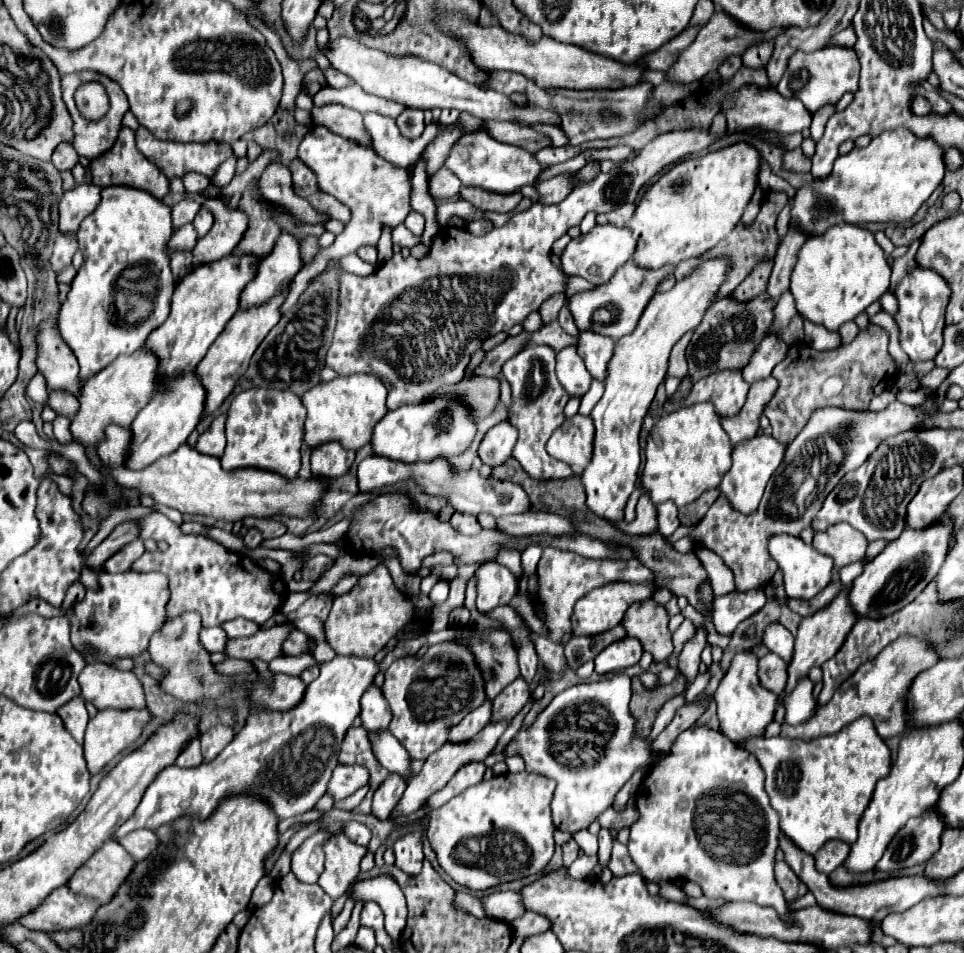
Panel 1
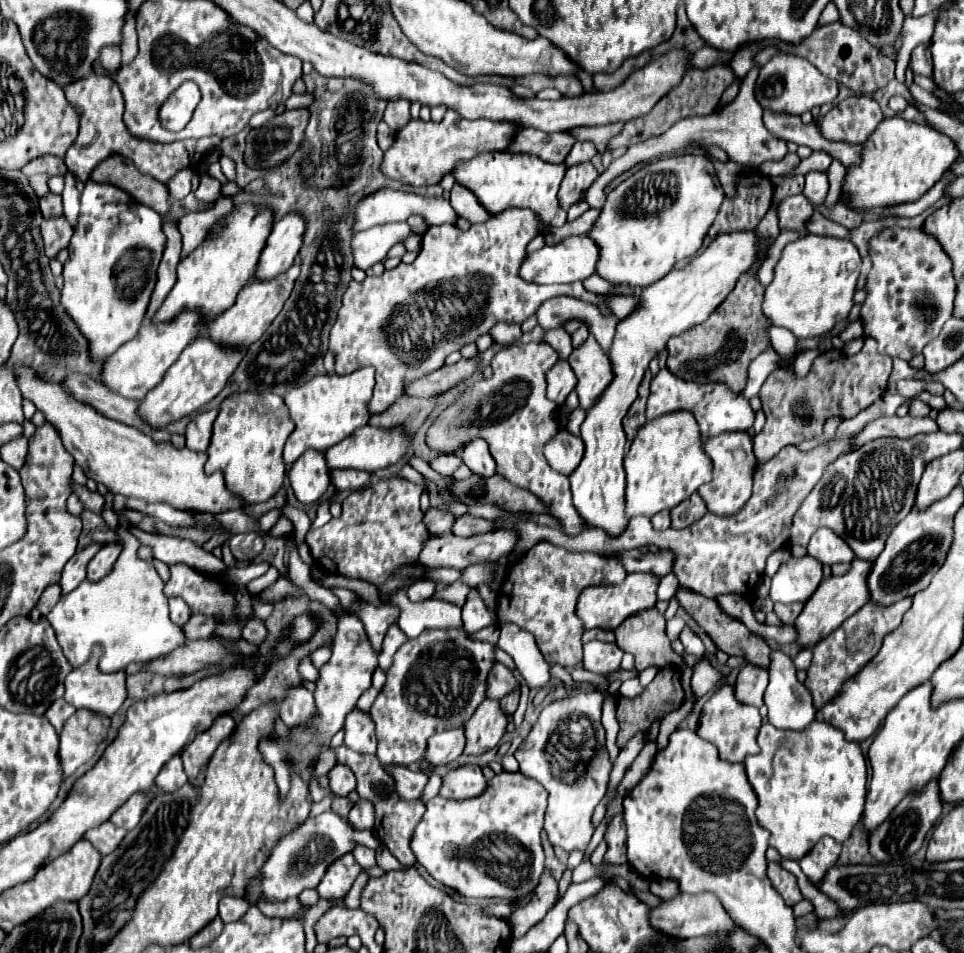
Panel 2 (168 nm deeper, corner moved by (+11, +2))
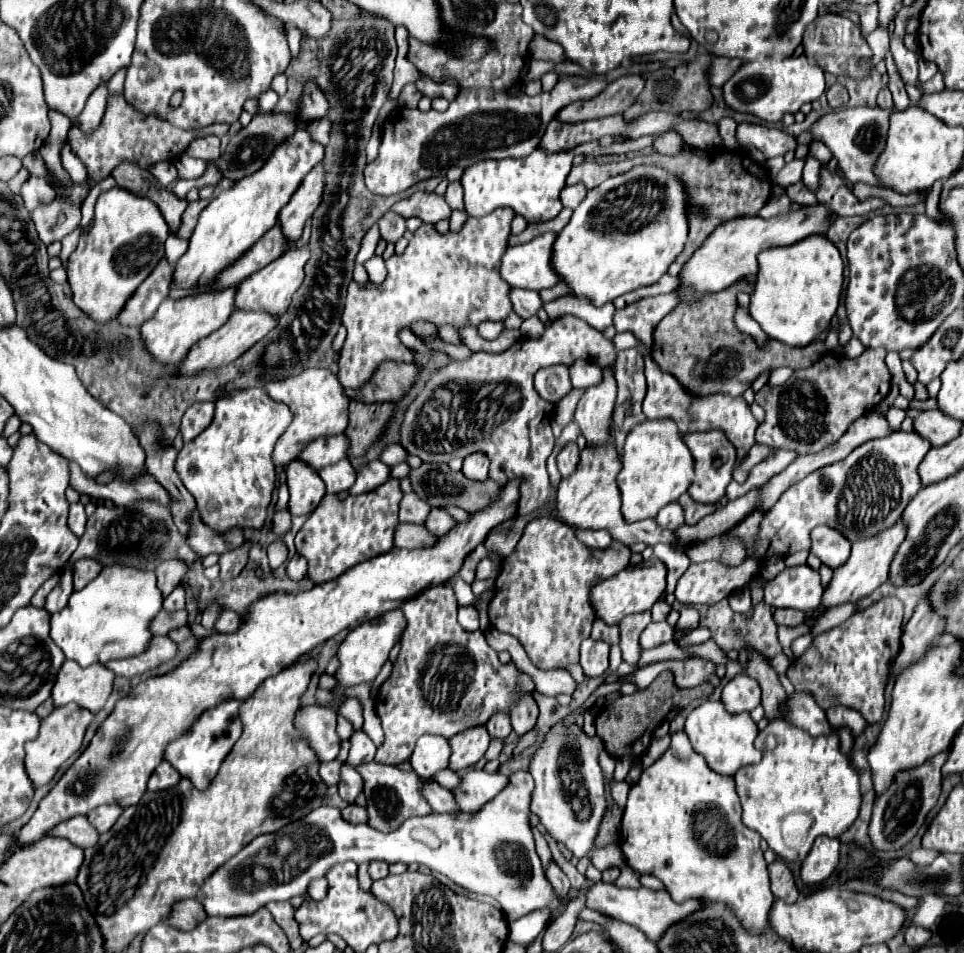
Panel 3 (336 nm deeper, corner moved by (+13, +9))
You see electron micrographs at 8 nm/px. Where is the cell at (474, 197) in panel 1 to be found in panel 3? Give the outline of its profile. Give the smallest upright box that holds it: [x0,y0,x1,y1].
[445,181,465,211]

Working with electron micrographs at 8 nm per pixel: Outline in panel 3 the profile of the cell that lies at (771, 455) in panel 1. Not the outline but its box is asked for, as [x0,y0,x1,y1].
[683,429,737,503]

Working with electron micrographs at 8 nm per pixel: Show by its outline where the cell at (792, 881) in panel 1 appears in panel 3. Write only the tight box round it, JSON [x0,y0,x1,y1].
[769,861,799,903]

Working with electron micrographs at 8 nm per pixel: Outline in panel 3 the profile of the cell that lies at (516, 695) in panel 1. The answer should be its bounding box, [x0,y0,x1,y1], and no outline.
[449,725,491,771]

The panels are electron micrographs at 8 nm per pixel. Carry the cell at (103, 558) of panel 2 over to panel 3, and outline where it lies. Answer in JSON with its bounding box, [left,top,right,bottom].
[73,559,103,589]

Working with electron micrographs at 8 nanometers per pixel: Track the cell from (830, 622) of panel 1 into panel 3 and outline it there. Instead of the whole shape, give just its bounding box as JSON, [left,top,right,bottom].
[821,521,905,609]

